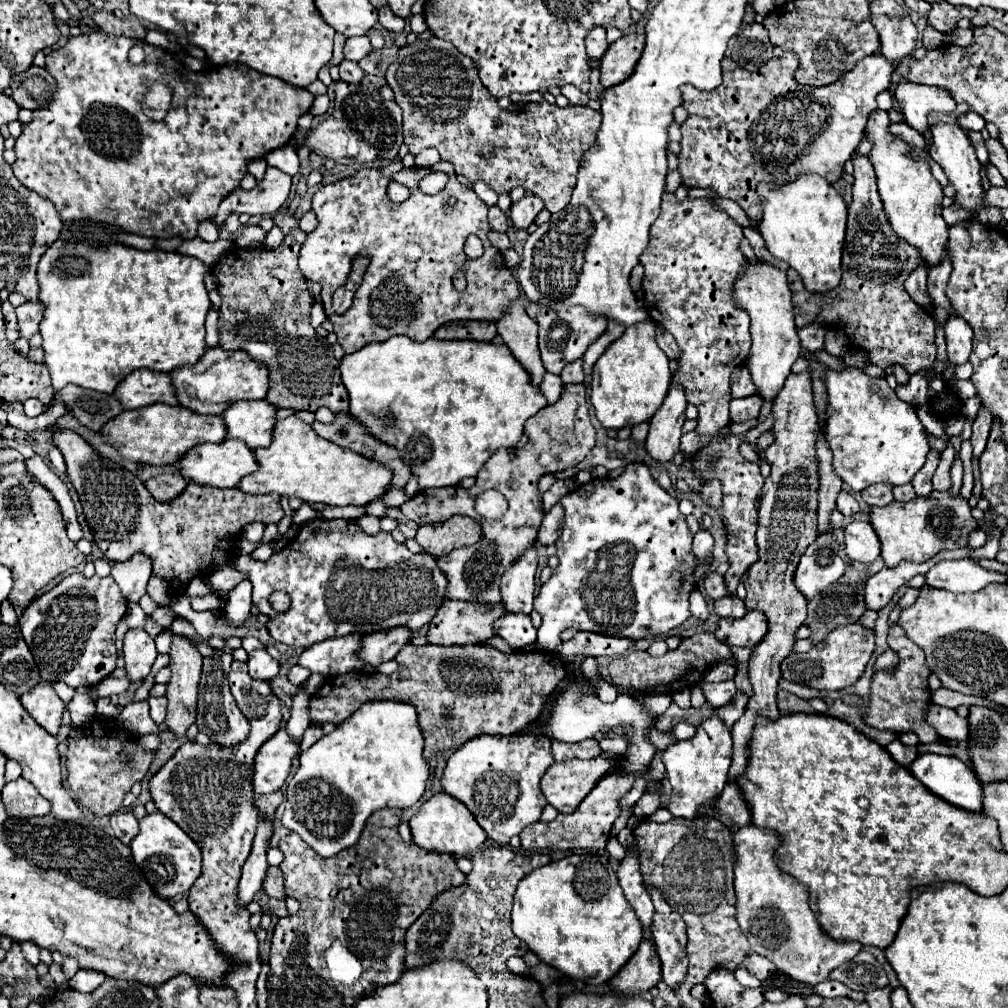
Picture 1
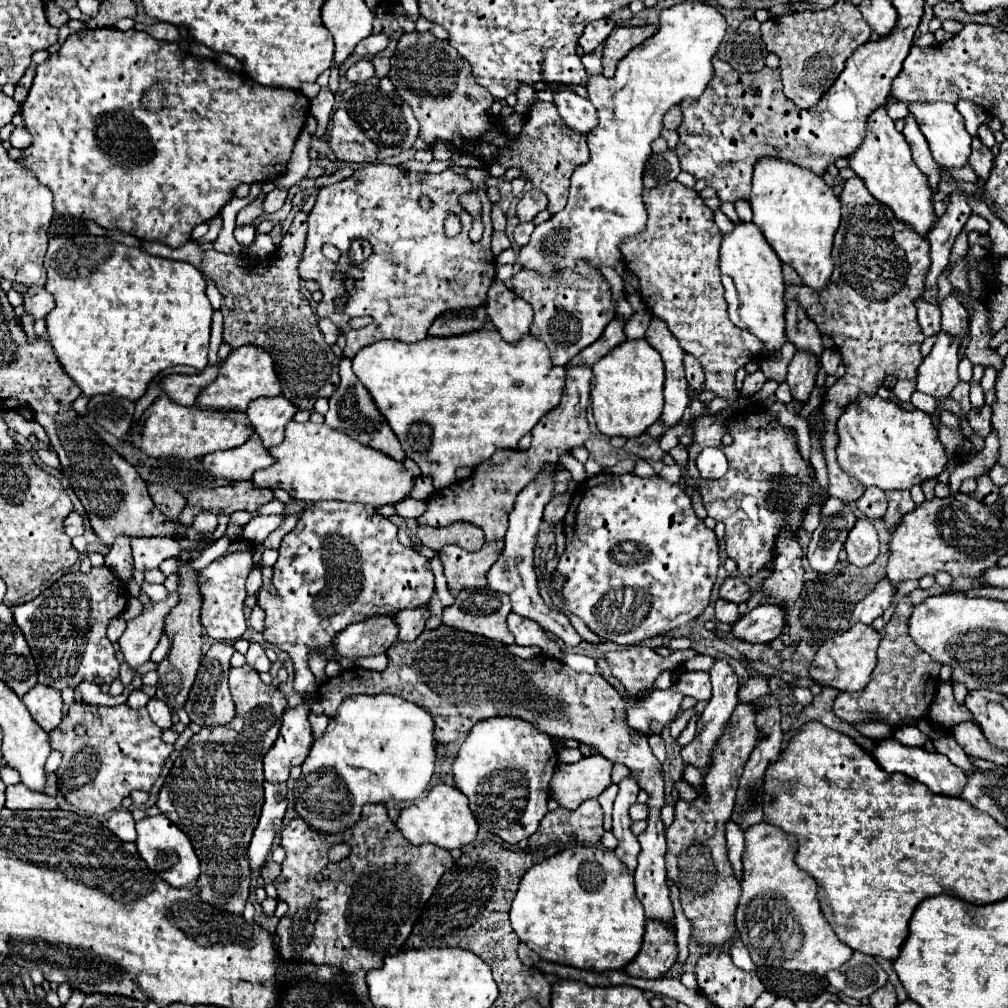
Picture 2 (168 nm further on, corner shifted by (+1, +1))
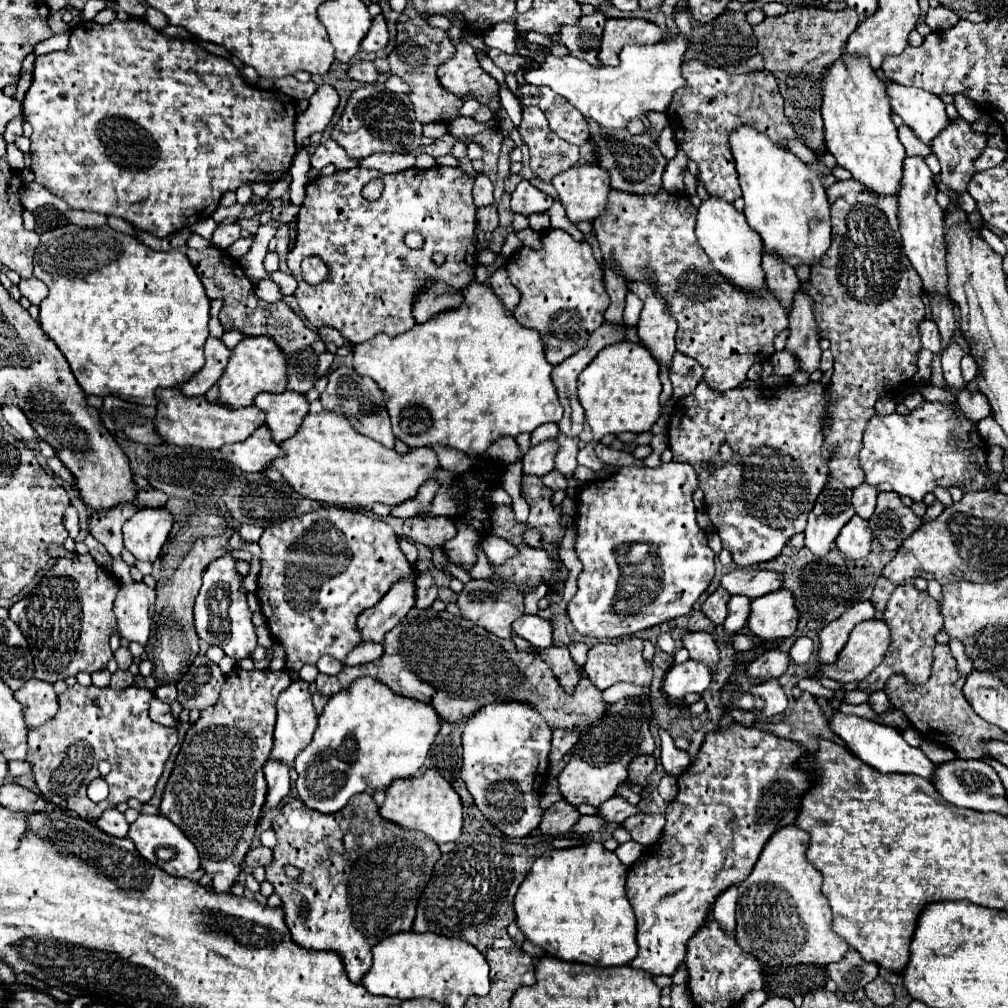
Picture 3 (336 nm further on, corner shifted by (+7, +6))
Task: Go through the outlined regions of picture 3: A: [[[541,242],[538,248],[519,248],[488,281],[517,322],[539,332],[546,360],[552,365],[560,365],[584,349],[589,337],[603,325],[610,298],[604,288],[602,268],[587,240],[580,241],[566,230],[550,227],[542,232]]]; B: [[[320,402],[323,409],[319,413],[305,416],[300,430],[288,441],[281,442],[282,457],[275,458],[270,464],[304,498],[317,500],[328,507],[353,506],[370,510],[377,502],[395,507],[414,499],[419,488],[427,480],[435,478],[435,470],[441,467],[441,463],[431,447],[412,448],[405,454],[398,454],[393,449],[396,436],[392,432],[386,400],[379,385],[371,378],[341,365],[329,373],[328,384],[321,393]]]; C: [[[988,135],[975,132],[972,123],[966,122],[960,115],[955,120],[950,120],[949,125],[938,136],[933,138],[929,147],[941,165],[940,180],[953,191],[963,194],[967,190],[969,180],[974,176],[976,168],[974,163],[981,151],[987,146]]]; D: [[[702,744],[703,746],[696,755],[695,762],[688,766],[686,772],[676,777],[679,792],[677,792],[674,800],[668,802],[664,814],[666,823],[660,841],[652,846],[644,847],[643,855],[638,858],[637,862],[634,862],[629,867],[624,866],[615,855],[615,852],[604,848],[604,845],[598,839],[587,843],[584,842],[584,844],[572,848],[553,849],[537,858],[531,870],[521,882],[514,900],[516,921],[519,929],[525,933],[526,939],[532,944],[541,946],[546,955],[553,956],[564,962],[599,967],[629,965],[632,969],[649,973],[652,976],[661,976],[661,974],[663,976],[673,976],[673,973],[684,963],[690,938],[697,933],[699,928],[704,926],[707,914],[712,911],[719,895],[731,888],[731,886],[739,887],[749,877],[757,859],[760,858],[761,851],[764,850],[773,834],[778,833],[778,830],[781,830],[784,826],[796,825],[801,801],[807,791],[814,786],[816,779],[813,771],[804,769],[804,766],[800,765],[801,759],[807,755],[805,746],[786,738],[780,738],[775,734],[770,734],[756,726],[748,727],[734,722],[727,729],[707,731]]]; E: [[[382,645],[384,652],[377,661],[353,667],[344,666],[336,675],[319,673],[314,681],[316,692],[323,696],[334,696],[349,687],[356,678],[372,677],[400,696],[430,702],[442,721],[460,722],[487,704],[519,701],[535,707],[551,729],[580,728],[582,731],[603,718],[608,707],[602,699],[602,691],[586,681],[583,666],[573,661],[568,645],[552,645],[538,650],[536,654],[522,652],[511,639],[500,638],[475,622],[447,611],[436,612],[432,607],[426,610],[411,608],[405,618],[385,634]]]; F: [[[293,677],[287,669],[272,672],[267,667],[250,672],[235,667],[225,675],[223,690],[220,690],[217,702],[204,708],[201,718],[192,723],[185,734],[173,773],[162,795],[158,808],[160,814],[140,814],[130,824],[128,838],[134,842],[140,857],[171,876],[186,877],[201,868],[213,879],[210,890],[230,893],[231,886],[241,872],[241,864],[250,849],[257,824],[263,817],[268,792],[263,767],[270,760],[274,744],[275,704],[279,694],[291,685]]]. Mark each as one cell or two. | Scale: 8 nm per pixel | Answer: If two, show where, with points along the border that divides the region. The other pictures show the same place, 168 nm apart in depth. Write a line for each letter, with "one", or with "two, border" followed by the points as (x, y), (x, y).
A: two, border (504, 265), (510, 283), (519, 293), (519, 300), (512, 311)
B: two, border (323, 409), (340, 412), (361, 433), (392, 449)
C: one
D: two, border (628, 867), (625, 895), (635, 918), (637, 944), (637, 952), (629, 964)
E: two, border (538, 653), (557, 683), (569, 695), (582, 674)
F: two, border (159, 815), (164, 815), (170, 819), (197, 848), (201, 857), (201, 867)

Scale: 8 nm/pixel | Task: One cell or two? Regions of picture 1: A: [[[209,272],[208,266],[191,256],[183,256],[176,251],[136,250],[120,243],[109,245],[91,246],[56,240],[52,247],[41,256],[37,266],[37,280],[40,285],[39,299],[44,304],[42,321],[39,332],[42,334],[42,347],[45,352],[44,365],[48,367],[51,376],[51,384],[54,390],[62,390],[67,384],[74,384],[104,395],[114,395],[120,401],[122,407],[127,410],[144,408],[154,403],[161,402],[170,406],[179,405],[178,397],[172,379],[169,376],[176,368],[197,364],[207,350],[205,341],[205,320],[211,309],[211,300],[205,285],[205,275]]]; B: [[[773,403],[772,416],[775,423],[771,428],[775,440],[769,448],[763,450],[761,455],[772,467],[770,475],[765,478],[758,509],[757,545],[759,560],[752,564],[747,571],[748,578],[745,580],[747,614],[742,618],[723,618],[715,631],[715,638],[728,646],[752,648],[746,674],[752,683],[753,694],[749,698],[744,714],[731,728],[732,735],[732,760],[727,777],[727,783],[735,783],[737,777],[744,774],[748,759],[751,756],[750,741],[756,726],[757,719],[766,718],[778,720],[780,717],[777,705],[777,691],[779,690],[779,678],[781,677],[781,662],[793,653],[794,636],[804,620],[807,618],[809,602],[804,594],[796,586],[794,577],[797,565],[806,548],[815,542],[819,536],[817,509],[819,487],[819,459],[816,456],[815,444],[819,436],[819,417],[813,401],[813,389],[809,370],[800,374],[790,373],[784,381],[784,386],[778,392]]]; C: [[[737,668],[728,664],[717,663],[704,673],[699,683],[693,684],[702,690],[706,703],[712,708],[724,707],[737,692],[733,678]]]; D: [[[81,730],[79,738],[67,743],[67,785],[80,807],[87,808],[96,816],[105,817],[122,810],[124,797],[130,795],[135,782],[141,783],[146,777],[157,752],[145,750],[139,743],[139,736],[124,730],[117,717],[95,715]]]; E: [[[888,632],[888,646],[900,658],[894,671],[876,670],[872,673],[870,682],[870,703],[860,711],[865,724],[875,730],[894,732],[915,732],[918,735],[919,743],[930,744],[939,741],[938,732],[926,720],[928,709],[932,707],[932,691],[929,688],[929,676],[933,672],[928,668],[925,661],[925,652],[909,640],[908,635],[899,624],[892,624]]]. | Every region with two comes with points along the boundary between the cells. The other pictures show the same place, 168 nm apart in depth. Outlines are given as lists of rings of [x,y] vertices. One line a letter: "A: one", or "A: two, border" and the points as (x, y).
A: two, border (168, 373), (147, 368), (135, 369), (115, 388), (113, 394)
B: two, border (748, 611), (759, 610), (767, 620), (765, 634), (752, 649)
C: two, border (703, 676), (706, 680), (712, 682), (732, 681)
D: one
E: one

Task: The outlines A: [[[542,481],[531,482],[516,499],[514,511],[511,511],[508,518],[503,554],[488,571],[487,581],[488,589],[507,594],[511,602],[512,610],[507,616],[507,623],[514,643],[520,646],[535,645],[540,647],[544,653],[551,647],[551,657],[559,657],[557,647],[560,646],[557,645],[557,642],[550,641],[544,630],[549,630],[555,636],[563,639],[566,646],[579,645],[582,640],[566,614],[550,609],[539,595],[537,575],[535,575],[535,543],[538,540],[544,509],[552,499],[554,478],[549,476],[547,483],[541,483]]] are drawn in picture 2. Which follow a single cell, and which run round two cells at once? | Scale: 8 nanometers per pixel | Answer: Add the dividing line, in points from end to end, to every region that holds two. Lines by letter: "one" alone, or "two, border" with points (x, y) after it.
A: two, border (511, 610), (534, 620), (544, 629)

